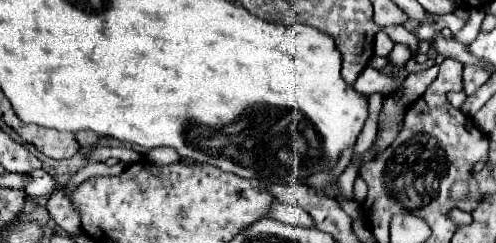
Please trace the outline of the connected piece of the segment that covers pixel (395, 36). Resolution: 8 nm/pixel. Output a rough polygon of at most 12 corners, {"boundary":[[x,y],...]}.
{"boundary":[[391,25],[389,35],[397,43],[409,43],[419,53],[419,39],[401,25]]}

